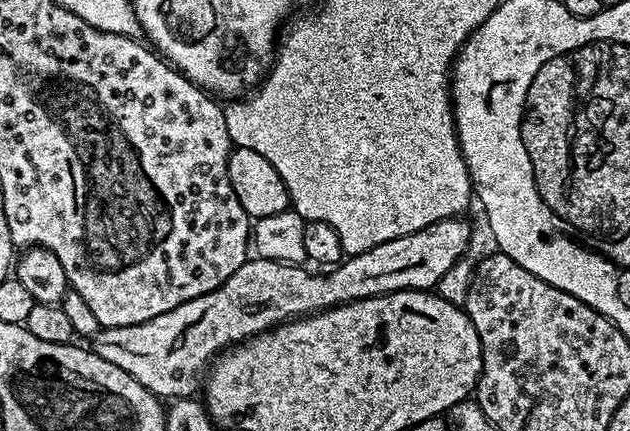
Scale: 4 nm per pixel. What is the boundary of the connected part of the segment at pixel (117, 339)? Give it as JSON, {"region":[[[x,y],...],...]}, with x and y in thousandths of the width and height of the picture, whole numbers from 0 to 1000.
{"region":[[[730,499],[711,501],[706,510],[690,515],[684,524],[671,524],[671,534],[659,534],[652,543],[640,543],[633,552],[621,552],[621,561],[602,561],[602,571],[589,571],[589,580],[576,580],[562,594],[549,592],[541,610],[524,619],[511,640],[489,631],[484,617],[456,613],[449,606],[427,606],[413,599],[395,599],[354,664],[322,682],[316,691],[303,691],[303,701],[290,701],[290,710],[278,710],[278,719],[265,719],[265,729],[251,729],[246,738],[233,738],[233,747],[214,747],[214,756],[183,756],[162,761],[144,789],[144,814],[157,821],[157,831],[189,849],[189,858],[202,858],[221,896],[227,896],[241,919],[251,923],[300,923],[314,907],[316,884],[327,870],[329,856],[340,833],[359,807],[367,807],[384,789],[397,789],[425,761],[438,761],[454,742],[473,733],[489,733],[498,724],[513,724],[533,705],[554,705],[560,696],[595,691],[622,677],[659,673],[673,677],[698,661],[700,647],[710,640],[725,615],[727,603],[740,592],[744,564],[751,557],[751,529]]]}

